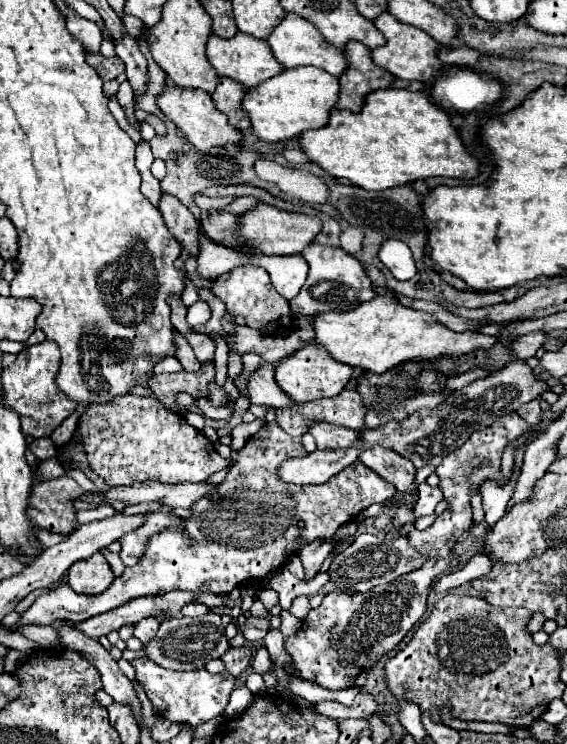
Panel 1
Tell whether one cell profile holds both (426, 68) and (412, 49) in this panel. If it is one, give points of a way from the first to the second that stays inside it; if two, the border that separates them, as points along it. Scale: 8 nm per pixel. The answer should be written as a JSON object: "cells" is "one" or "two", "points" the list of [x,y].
{"cells":"one","points":[[423,54]]}

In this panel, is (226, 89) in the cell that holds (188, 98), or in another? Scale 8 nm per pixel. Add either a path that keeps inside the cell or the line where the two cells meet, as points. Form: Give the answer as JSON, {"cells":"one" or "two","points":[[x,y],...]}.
{"cells":"two","points":[[211,94],[212,99],[216,104],[216,109],[220,113],[226,115],[228,123],[232,127],[235,127],[236,129],[239,129],[242,132]]}

